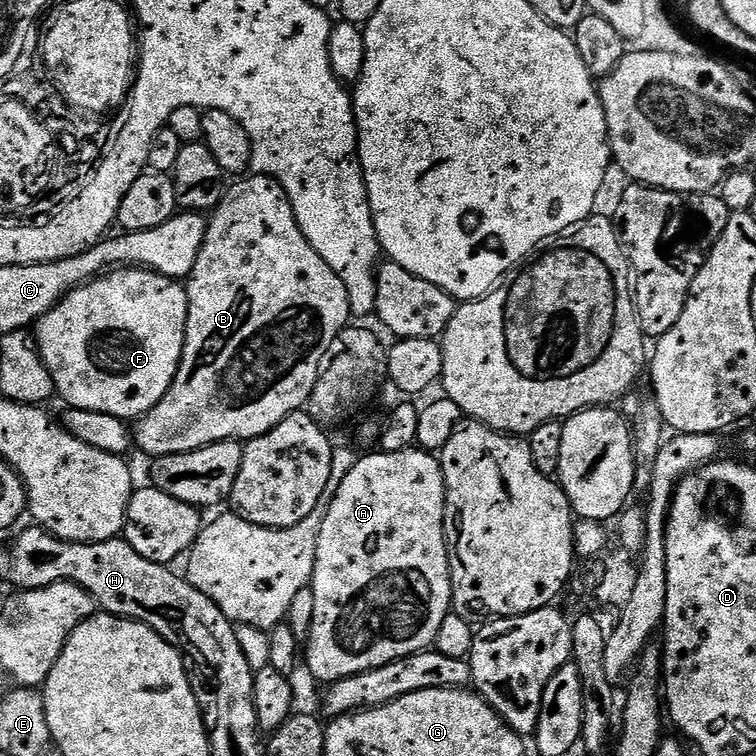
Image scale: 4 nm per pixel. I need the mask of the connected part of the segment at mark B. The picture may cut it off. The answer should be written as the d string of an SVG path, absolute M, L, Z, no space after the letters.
M245 175L237 179L236 184L227 189L214 211L207 217L208 229L206 238L202 242L202 250L198 250L198 262L194 270L186 277L186 291L188 294L188 321L184 331L184 349L178 366L178 374L166 390L162 402L154 406L145 416L139 417L134 424L134 444L137 449L148 455L148 458L182 454L190 450L205 448L223 440L247 442L274 430L274 426L282 423L287 416L301 411L307 405L310 394L320 377L322 358L326 358L326 350L330 350L330 342L338 338L342 329L349 327L352 311L350 302L346 298L346 286L342 286L342 278L318 258L314 246L306 242L298 222L294 218L294 210L290 206L290 198L286 190L274 178L269 176Z

